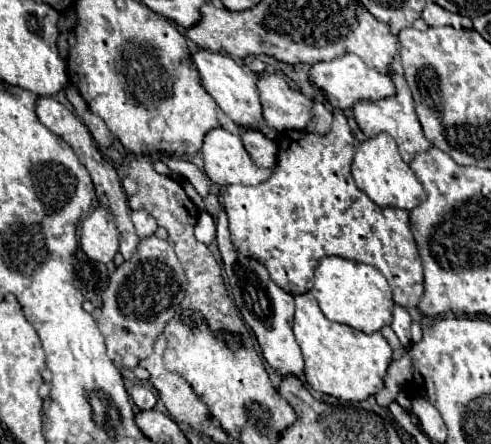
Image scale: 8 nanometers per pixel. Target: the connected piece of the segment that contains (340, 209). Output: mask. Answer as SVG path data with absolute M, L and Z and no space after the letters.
M333 110L333 126L327 134L289 130L279 134L277 148L277 162L265 182L257 186L227 186L223 192L223 206L229 216L231 238L237 248L245 256L265 264L271 280L289 294L305 294L311 290L315 264L323 256L343 256L379 268L393 290L395 304L403 308L417 306L423 296L423 266L411 234L409 212L393 206L377 206L355 186L351 176L355 136L349 130L343 110Z

